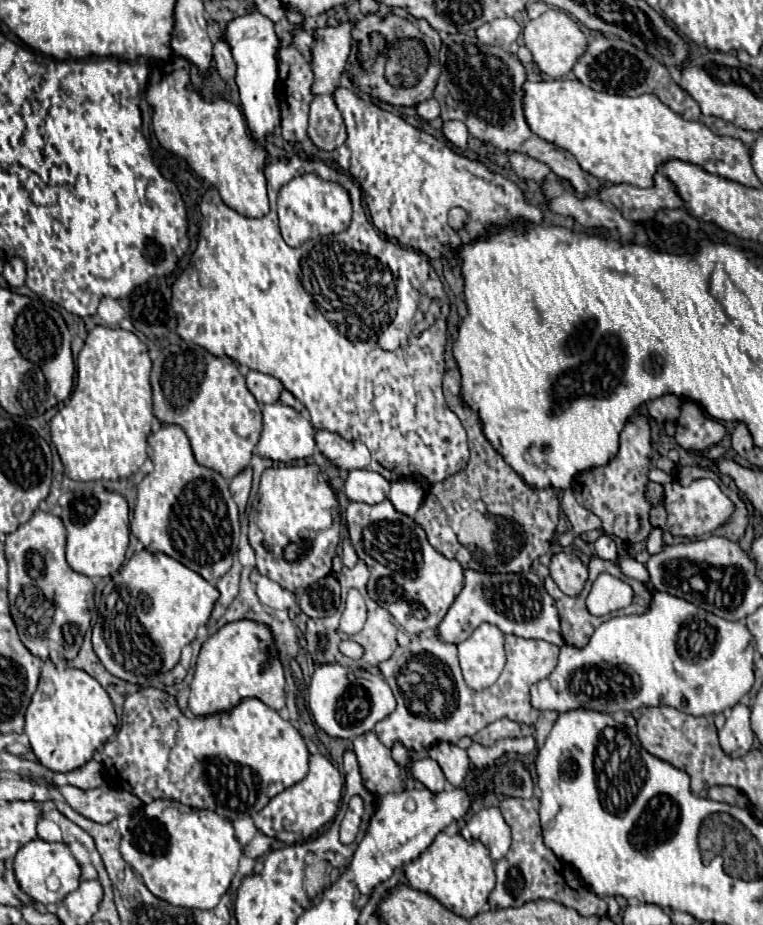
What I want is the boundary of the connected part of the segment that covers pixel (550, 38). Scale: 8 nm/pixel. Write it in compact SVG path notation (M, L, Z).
M547 9L539 19L529 21L523 29L523 43L531 51L537 67L553 79L567 75L575 65L577 57L583 55L587 49L587 39L579 25L559 9Z

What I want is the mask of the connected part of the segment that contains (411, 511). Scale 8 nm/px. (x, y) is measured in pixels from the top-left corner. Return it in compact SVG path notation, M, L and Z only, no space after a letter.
M393 481L389 499L395 505L397 511L413 517L425 497L425 489L419 485L419 481Z

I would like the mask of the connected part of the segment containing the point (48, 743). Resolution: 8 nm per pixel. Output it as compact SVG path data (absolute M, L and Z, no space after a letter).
M51 659L43 663L37 691L25 713L25 733L35 757L45 767L61 773L77 769L115 733L115 725L113 703L97 679L75 667L57 671Z

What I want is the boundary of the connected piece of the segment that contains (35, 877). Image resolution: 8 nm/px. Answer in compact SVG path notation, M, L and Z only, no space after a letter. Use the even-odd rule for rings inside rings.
M33 839L27 845L23 845L15 855L15 877L21 885L21 889L29 897L47 905L47 903L63 901L63 897L67 897L67 893L73 893L79 887L81 867L79 867L77 859L73 857L73 853L69 851L69 847L65 843L47 843L43 839ZM49 875L55 875L59 879L59 889L57 891L47 889L45 881L47 881Z

